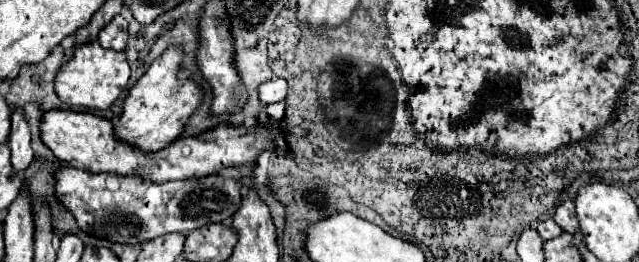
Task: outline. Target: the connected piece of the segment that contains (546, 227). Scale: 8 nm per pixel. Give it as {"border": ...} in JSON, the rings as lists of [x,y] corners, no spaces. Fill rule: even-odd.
{"border":[[[545,219],[545,221],[541,221],[541,223],[537,225],[537,231],[539,231],[539,235],[541,235],[545,241],[549,241],[549,239],[557,237],[563,229],[561,229],[553,219]]]}

